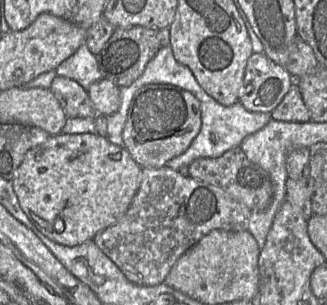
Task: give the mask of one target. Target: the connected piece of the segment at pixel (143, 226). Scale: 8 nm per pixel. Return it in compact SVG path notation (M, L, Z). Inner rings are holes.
M167 166L142 168L138 191L124 216L96 234L92 240L120 269L127 280L140 286L154 286L164 283L180 256L203 236L212 230L245 231L249 227L250 215L251 212L247 206L218 187L190 176L183 176Z

